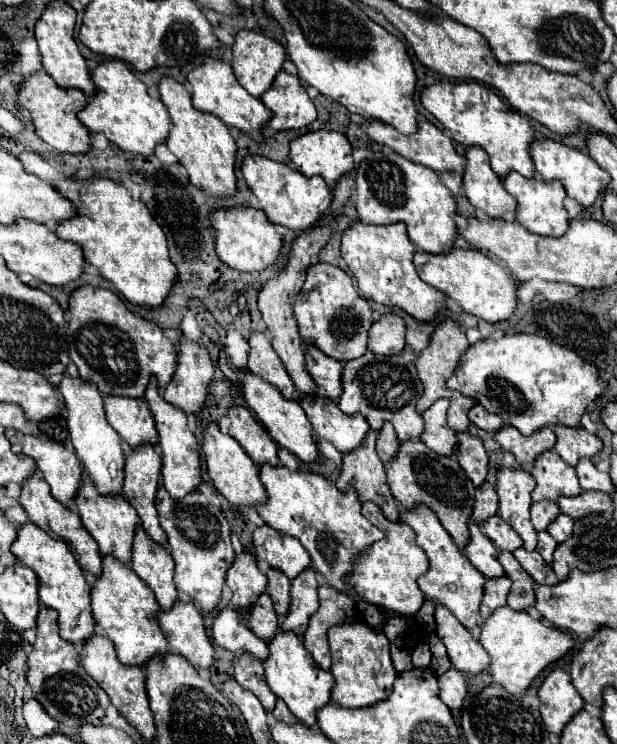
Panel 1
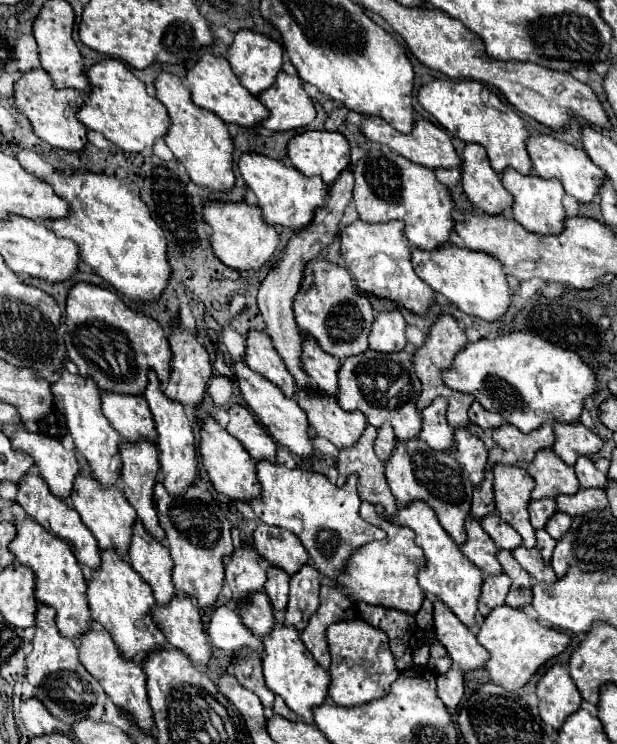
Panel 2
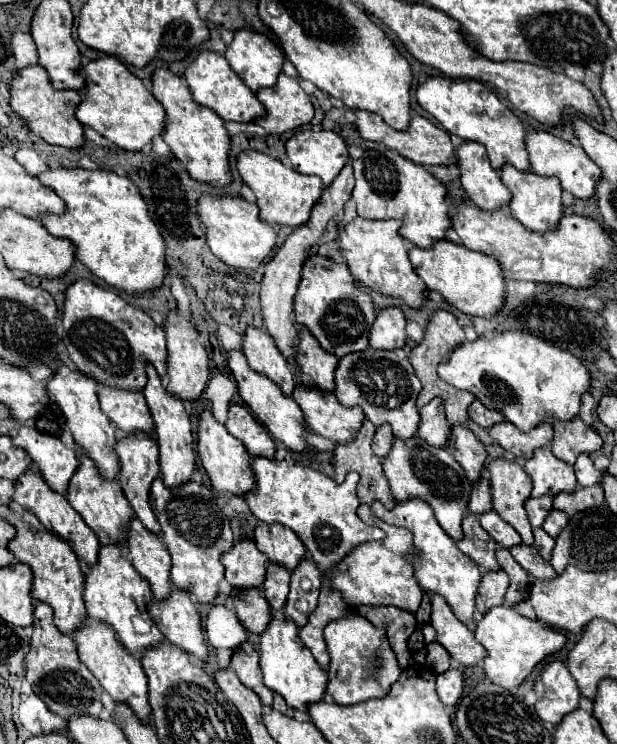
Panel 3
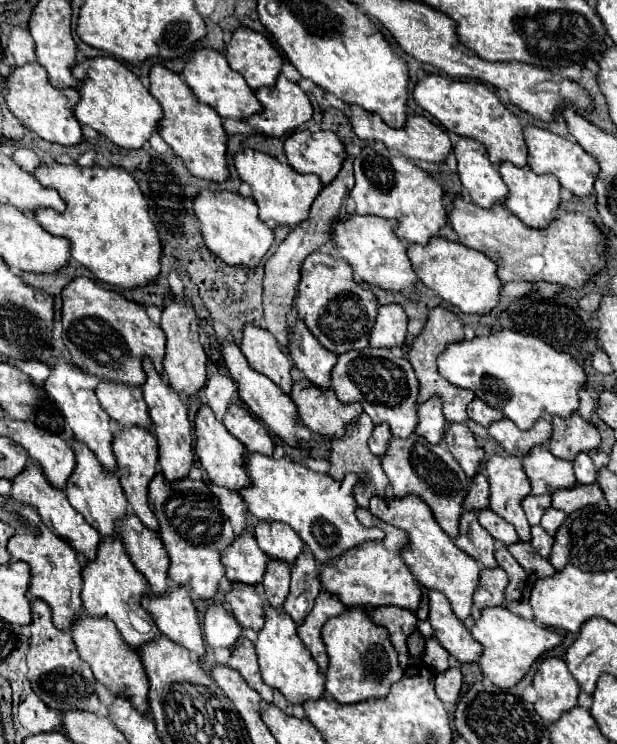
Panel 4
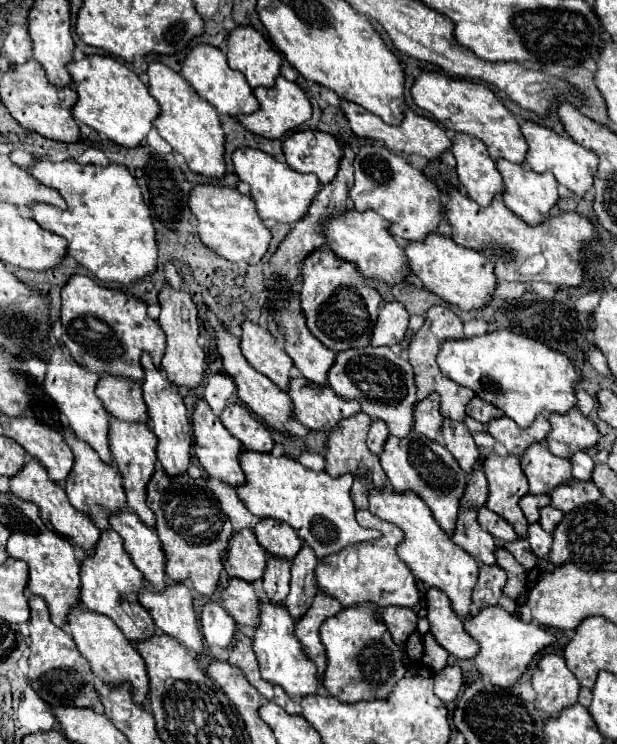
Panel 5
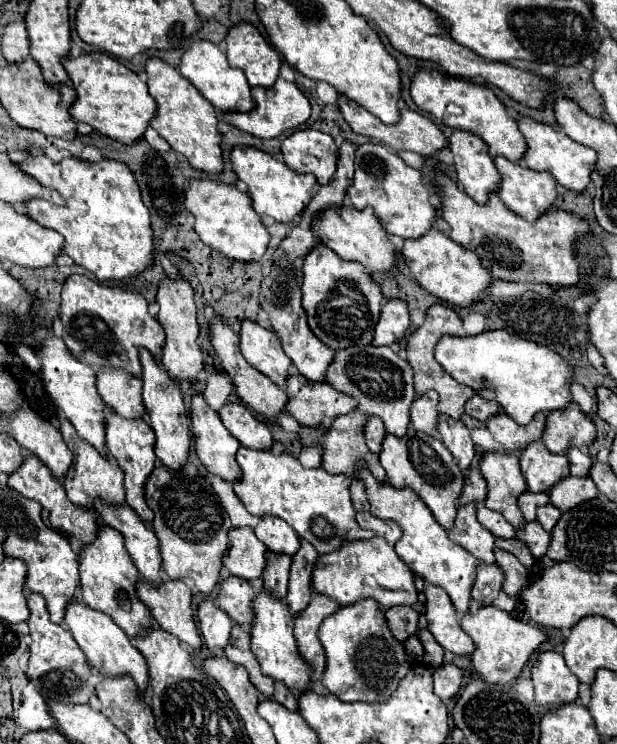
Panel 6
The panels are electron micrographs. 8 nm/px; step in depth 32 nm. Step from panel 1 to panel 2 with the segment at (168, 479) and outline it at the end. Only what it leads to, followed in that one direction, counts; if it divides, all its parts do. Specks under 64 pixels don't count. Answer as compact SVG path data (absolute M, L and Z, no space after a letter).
M152 370L148 372L148 386L144 390L144 398L150 406L150 412L152 412L154 422L156 422L156 432L158 432L156 444L158 444L158 450L160 450L160 468L162 468L162 474L164 474L162 484L166 486L166 490L170 494L180 494L194 482L194 478L198 474L196 446L194 446L194 434L192 434L192 428L190 428L190 422L186 418L184 406L174 404L174 400L168 400L168 396L164 396L162 384L160 384L156 372L152 372Z

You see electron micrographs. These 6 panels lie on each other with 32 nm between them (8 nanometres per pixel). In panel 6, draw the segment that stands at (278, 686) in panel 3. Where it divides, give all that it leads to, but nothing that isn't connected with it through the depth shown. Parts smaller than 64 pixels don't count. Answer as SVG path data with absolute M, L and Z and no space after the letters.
M262 586L262 590L256 594L256 598L252 602L252 610L254 610L254 622L252 622L252 634L250 634L252 652L256 654L256 658L262 666L262 672L266 676L272 676L274 680L284 682L290 690L298 690L298 692L308 690L312 670L308 668L308 664L304 664L304 660L300 658L300 654L296 650L296 640L292 636L294 618L288 610L288 604L284 600L276 598L272 592L268 592Z

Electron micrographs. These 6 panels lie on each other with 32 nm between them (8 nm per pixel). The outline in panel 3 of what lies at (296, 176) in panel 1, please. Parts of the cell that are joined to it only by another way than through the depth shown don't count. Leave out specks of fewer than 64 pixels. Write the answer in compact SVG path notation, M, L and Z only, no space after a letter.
M256 150L240 152L236 158L236 168L242 180L252 188L256 196L256 204L260 208L260 218L264 222L276 222L280 226L292 226L292 228L306 224L310 218L312 204L320 198L324 190L324 184L318 176L304 176L284 166L280 160Z

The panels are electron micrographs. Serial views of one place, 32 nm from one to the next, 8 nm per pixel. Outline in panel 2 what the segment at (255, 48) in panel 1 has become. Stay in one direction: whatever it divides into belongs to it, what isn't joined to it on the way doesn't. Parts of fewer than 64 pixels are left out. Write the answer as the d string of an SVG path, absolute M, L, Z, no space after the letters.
M240 30L228 48L228 62L240 82L256 96L270 88L282 70L284 50L278 42L252 30Z

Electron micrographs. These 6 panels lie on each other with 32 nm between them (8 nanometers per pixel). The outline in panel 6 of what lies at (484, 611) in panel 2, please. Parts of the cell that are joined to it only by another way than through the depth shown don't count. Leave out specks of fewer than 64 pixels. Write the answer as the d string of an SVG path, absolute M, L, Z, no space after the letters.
M478 564L478 576L472 588L472 598L478 604L492 604L492 600L498 596L498 592L502 590L502 570L496 564Z

